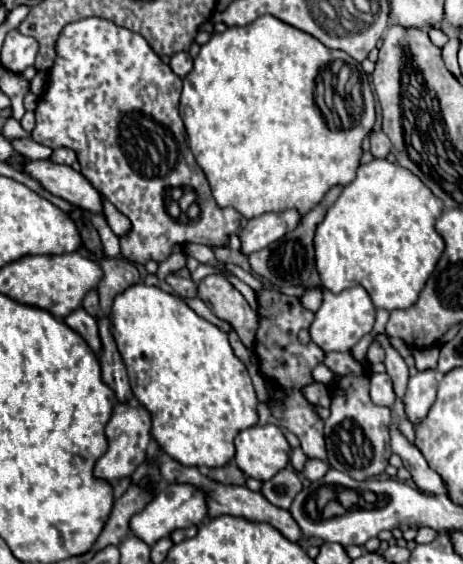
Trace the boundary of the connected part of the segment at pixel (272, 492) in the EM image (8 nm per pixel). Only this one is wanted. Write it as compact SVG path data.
M279 471L273 479L265 481L261 487L261 495L265 495L265 499L269 503L273 503L275 507L281 509L289 509L295 495L301 491L301 479L297 477L295 471Z

